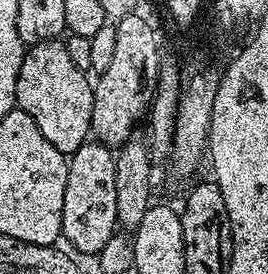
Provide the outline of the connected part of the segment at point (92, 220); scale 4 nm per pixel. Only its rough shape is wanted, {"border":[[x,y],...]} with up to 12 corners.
{"border":[[115,153],[69,157],[61,239],[90,258],[116,235]]}

